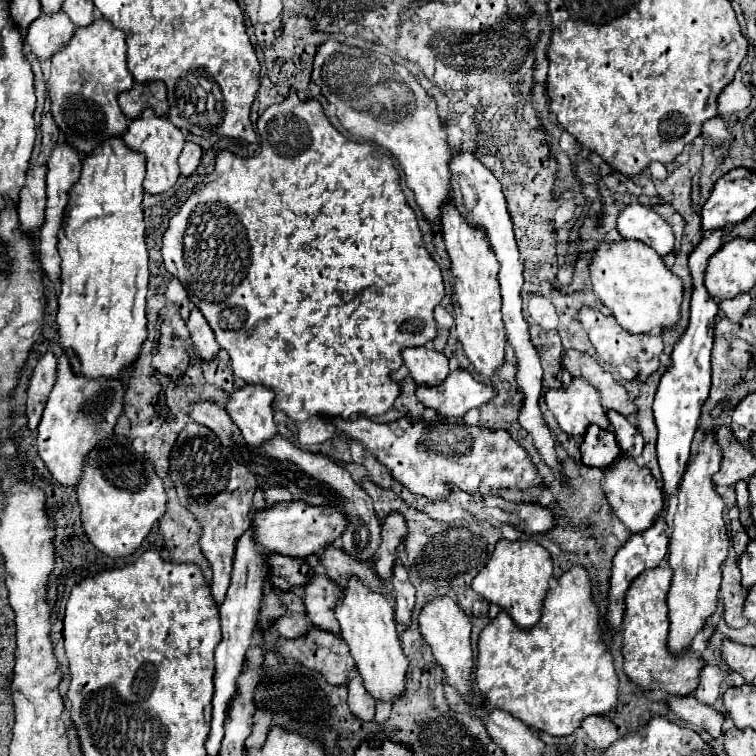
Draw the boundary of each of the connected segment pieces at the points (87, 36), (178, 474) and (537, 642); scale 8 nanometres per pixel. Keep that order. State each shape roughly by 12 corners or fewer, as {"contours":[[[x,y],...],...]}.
{"contours":[[[105,18],[51,58],[51,112],[83,156],[123,134],[125,32]],[[189,422],[169,480],[201,524],[213,598],[249,530],[255,476]],[[587,570],[479,636],[483,708],[571,734],[617,706]]]}

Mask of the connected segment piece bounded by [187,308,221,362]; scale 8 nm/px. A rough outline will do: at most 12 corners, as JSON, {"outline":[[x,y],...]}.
{"outline":[[197,308],[187,328],[203,362],[213,360],[221,346]]}

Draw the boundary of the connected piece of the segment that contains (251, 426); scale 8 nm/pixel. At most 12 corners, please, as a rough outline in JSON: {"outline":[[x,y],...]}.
{"outline":[[245,384],[225,406],[245,442],[263,446],[277,434],[273,392]]}

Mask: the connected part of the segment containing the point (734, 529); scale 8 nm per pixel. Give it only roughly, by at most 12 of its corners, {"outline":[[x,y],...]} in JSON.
{"outline":[[739,518],[731,520],[731,542],[737,554],[749,542]]}

